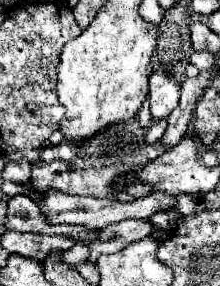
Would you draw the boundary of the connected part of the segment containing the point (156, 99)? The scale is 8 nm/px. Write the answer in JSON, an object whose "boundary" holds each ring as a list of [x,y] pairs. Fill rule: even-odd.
{"boundary":[[[156,70],[150,76],[150,92],[148,92],[152,118],[156,122],[168,118],[170,112],[178,106],[178,100],[180,100],[180,86],[176,78],[168,76],[164,70]]]}

